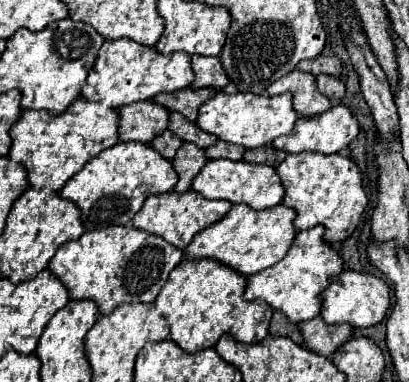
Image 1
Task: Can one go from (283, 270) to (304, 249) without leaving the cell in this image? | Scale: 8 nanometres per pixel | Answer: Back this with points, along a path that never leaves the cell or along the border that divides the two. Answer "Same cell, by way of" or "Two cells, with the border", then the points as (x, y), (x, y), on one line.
Same cell, by way of (308, 260)

